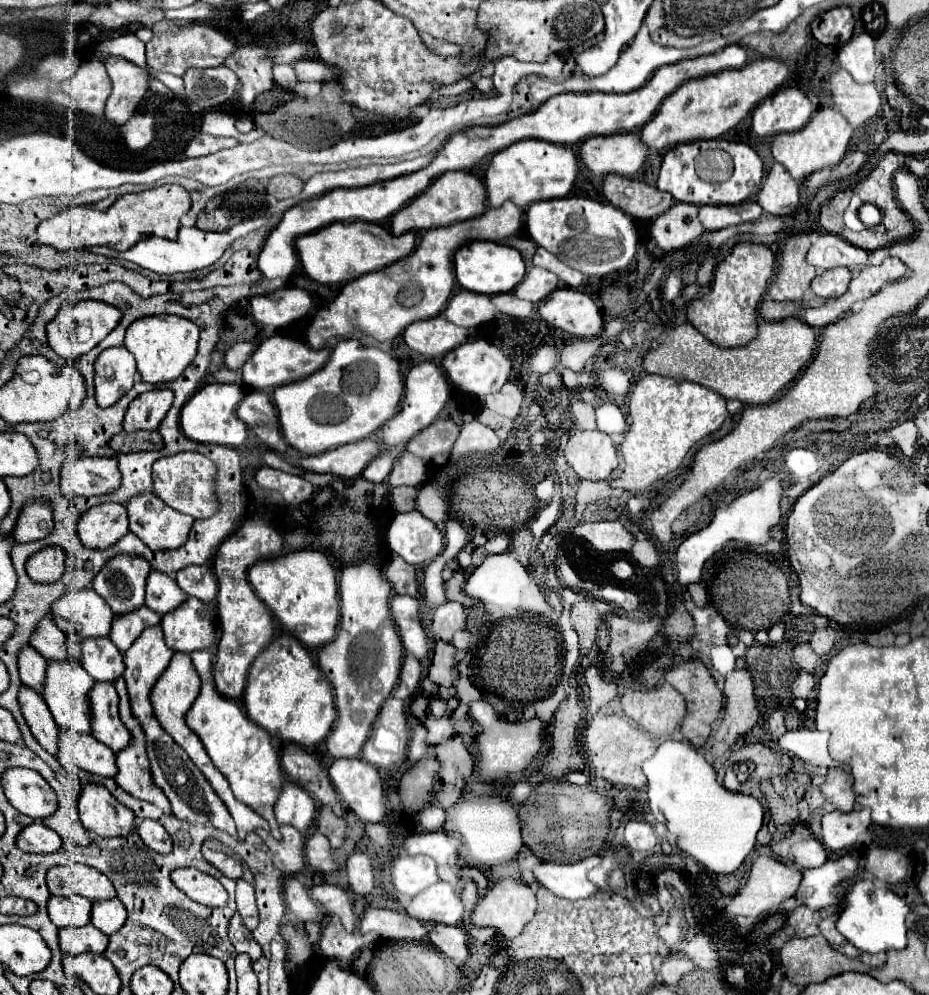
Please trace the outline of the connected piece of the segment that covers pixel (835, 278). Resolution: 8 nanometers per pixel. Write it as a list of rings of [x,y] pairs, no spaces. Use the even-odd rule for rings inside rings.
[[[832,268],[818,274],[812,280],[812,290],[820,298],[838,298],[848,290],[850,284],[850,270],[848,268]]]

